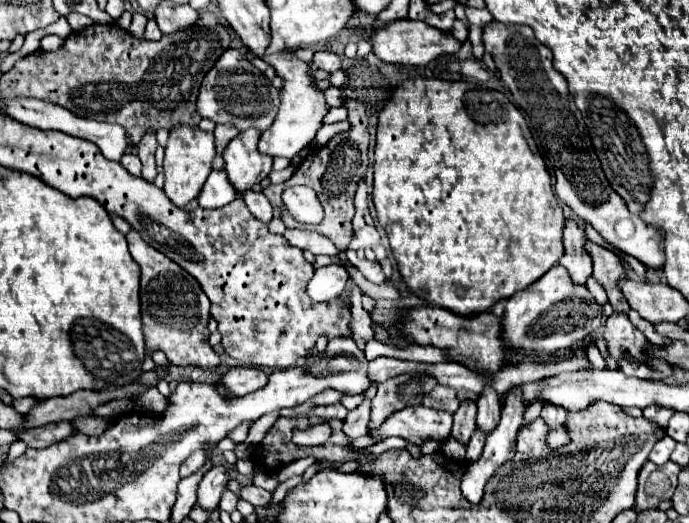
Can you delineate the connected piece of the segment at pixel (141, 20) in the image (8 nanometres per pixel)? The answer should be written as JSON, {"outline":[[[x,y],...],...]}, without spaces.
{"outline":[[[133,14],[135,18],[133,18],[133,22],[131,22],[131,26],[129,26],[129,30],[133,28],[135,30],[135,34],[133,36],[137,36],[137,38],[143,38],[145,36],[145,26],[147,26],[147,18],[143,16],[143,14]]]}

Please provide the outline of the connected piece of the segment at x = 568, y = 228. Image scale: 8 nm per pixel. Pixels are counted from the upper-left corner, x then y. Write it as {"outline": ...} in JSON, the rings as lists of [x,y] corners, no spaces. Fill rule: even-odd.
{"outline":[[[567,220],[563,230],[563,244],[565,254],[559,260],[561,266],[569,272],[569,278],[573,278],[573,284],[583,286],[587,278],[591,276],[591,258],[585,252],[585,232],[575,220]]]}

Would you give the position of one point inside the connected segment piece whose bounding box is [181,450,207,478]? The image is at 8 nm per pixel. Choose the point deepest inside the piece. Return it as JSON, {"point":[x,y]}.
{"point":[197,459]}

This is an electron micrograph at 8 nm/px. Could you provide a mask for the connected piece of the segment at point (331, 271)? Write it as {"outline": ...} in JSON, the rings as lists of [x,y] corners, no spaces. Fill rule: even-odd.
{"outline":[[[337,264],[323,266],[323,268],[315,270],[313,278],[309,280],[307,294],[317,302],[333,300],[343,292],[347,280],[349,280],[349,274],[343,266],[337,266]]]}

